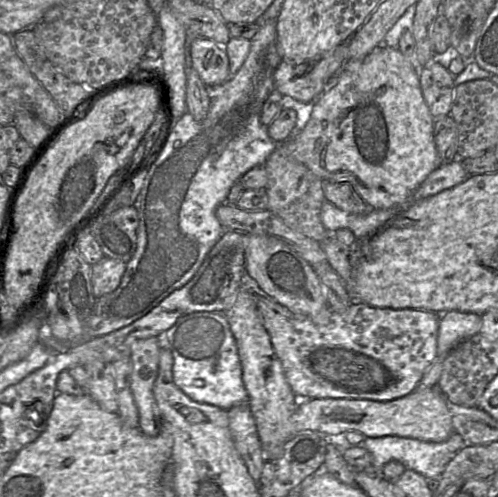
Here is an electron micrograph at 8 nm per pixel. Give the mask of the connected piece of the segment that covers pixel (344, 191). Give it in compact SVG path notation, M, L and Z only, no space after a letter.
M322 180L322 188L325 200L340 210L355 215L367 214L371 210L348 183Z

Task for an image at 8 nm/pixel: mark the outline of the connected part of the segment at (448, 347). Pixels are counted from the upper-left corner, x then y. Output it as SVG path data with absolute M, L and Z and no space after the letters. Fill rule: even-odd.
M446 312L439 321L437 356L448 354L463 340L480 333L481 323L481 315L473 312Z

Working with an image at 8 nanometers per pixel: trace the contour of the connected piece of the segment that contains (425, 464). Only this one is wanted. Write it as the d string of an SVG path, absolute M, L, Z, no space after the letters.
M453 432L450 437L443 442L428 442L414 438L405 438L400 436L383 436L383 437L366 437L361 443L357 444L368 450L372 455L372 470L365 470L367 472L381 472L382 467L390 461L398 461L404 465L406 469L413 470L425 478L439 477L446 468L449 461L458 453L461 449L467 447L467 442L457 432Z

